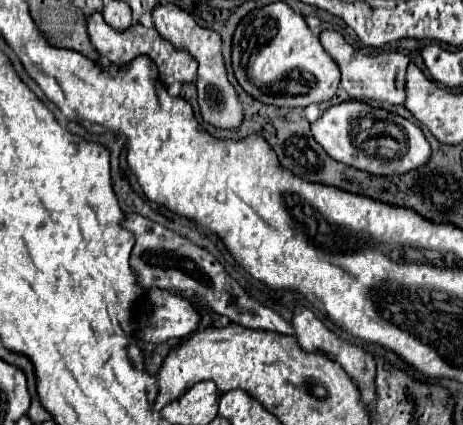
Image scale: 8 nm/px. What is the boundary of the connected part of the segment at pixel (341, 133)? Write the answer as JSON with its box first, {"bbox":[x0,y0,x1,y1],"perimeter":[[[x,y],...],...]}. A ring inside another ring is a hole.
{"bbox":[311,102,431,176],"perimeter":[[[363,102],[337,104],[325,110],[323,116],[311,124],[311,128],[315,140],[333,160],[377,176],[405,174],[405,170],[415,170],[417,166],[425,166],[425,162],[429,162],[431,146],[417,124]],[[367,118],[371,120],[367,122],[371,128],[365,128]]]}

